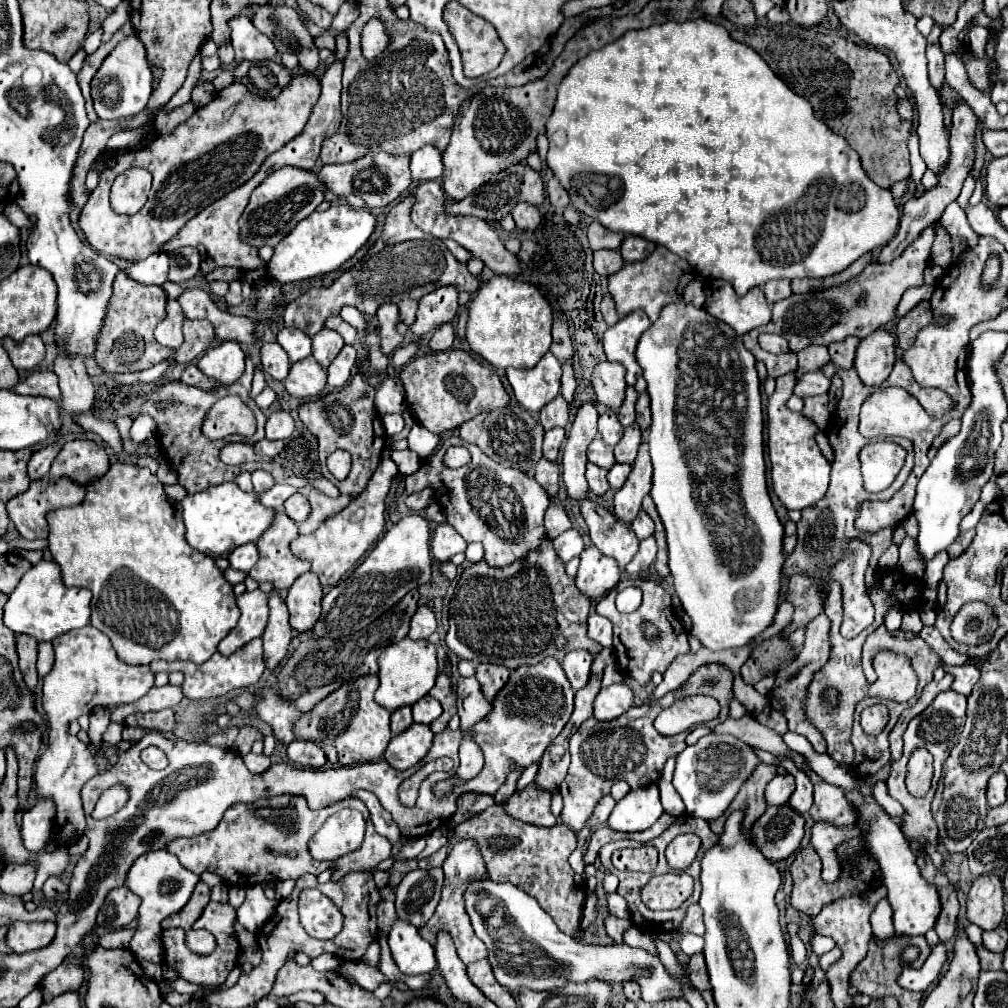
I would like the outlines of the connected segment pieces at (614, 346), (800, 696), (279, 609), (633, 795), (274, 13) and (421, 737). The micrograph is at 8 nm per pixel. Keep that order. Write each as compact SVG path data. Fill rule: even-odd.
M635 310L623 316L615 326L609 326L603 334L603 348L609 362L621 362L627 370L627 386L633 386L641 376L641 366L635 358L635 348L641 334L651 326L651 320L643 310Z
M819 614L815 620L811 620L811 624L807 624L807 628L805 628L805 642L803 642L801 650L797 650L793 662L789 662L787 666L783 666L783 668L777 672L777 682L775 682L775 684L777 684L779 704L783 706L783 714L785 714L785 718L787 718L789 730L807 736L809 742L813 744L813 748L815 748L817 752L827 752L827 742L823 740L821 732L815 730L815 728L807 722L807 718L803 718L803 716L805 716L805 714L803 714L803 700L805 700L805 688L807 688L807 684L811 682L811 676L813 676L813 674L827 662L827 658L829 658L829 650L831 650L831 648L829 648L829 636L827 636L827 632L829 632L829 620L827 620L827 616Z
M275 592L269 594L269 624L261 638L265 648L265 666L269 670L275 670L281 664L281 660L287 656L291 644L287 606Z
M655 784L631 790L623 800L613 808L607 828L615 832L643 832L653 826L663 814L659 802L659 790Z
M271 2L259 4L253 10L251 22L259 32L273 40L277 52L295 52L299 56L299 66L305 72L313 72L319 66L317 46L293 8L273 6Z
M411 724L405 732L391 738L385 750L385 760L397 770L407 770L429 752L431 740L433 732L427 724Z

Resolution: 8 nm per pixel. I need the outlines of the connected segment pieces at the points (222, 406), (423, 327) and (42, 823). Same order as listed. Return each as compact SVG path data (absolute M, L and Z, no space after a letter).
M237 396L221 398L211 406L203 420L203 436L209 440L219 440L229 434L251 436L255 432L253 412Z
M451 286L437 288L419 300L417 320L409 330L415 336L429 334L429 332L437 330L439 326L451 322L453 316L457 314L457 306L459 304L457 304L457 290L455 288L451 288Z
M41 798L35 802L33 808L23 812L23 826L21 838L29 852L39 852L45 848L53 838L53 824L55 824L55 802L51 798Z

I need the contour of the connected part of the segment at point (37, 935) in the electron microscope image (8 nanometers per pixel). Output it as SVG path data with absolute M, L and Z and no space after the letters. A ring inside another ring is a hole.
M15 922L9 926L7 944L13 952L29 952L47 946L55 936L55 922Z

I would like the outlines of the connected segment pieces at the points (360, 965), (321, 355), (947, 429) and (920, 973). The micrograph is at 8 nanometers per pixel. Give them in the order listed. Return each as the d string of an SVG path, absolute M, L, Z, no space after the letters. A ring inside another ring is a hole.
M345 960L341 966L341 972L345 974L345 978L353 980L357 986L361 986L363 990L373 992L381 982L387 982L385 976L379 972L379 968L371 968L361 960Z
M323 328L313 336L313 358L327 368L331 364L331 360L341 352L341 348L345 346L343 336L337 330L329 330Z
M951 420L951 422L947 422L947 424L943 426L943 430L941 430L941 434L933 440L933 448L941 448L949 438L953 438L955 434L959 434L959 430L961 430L961 420Z
M937 944L931 952L931 956L925 960L925 964L919 970L905 968L899 976L899 986L911 992L925 992L929 984L939 976L943 962L947 958L947 950L943 944Z

